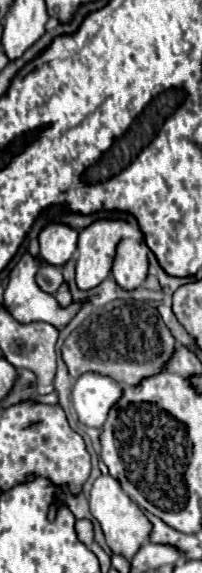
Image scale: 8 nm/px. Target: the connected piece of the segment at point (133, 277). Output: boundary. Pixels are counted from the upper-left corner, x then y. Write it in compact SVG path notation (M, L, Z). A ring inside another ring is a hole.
M122 240L116 248L112 278L122 290L136 290L146 280L148 248L144 242Z

